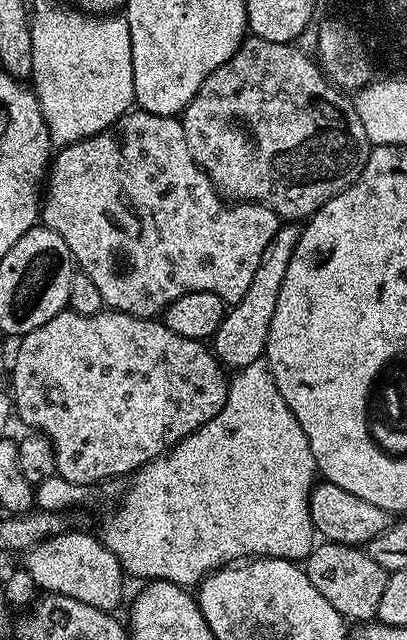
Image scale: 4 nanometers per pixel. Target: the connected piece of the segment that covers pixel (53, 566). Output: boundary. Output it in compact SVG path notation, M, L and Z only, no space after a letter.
M74 528L70 529L32 547L24 558L24 569L45 594L71 596L71 600L83 600L83 604L91 604L91 608L110 612L116 611L116 606L121 602L126 575L119 560L115 560L96 533L80 534Z

